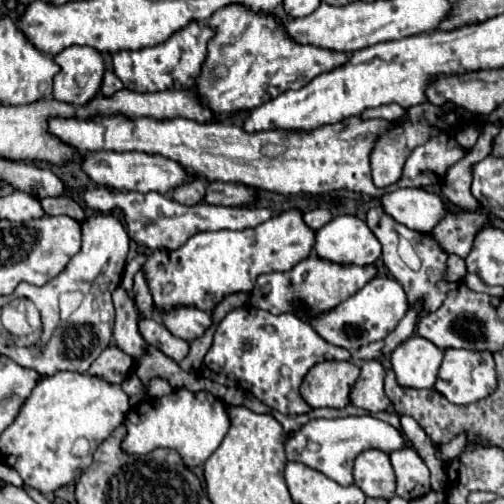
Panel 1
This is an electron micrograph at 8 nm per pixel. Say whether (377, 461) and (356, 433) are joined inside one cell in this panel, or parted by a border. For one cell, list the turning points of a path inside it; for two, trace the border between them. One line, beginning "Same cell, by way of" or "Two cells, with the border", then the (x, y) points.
Two cells, with the border (354, 483), (352, 473), (354, 461), (361, 452), (375, 449), (390, 455)

